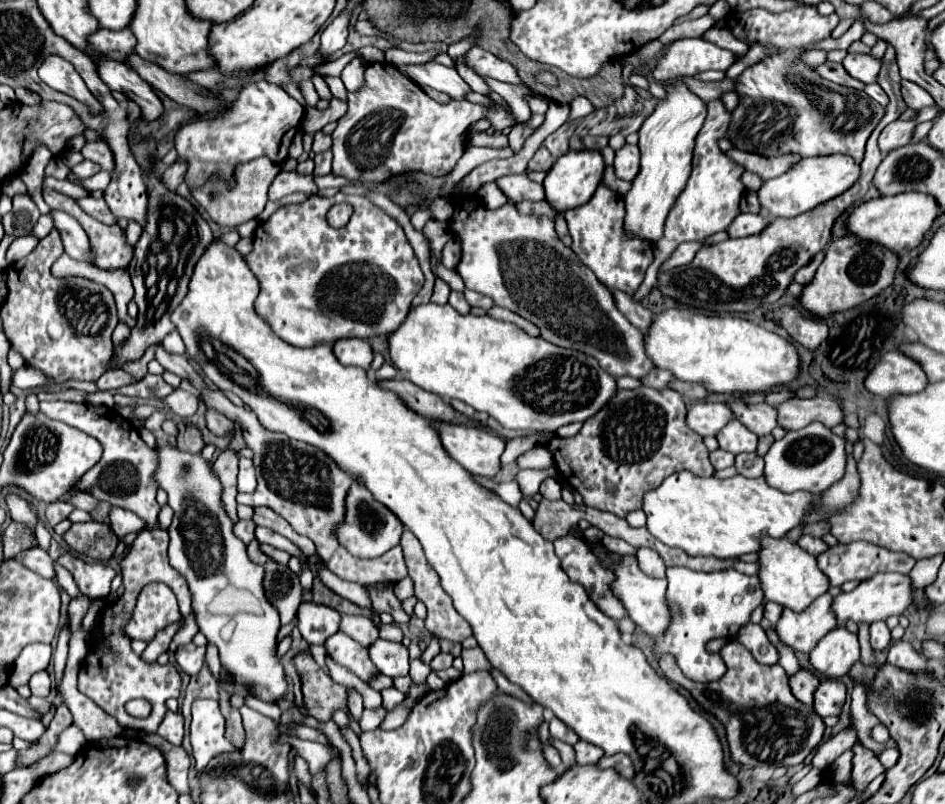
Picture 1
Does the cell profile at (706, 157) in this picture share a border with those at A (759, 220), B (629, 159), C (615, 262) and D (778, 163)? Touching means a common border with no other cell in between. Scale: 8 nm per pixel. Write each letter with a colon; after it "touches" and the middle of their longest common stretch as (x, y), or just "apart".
A: touches (732, 220)
B: apart
C: touches (646, 270)
D: touches (735, 161)

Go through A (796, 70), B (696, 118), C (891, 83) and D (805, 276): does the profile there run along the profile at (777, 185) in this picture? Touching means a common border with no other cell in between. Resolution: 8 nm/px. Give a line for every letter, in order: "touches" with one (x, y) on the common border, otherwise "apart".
A: touches (832, 154)
B: apart
C: touches (822, 202)
D: apart

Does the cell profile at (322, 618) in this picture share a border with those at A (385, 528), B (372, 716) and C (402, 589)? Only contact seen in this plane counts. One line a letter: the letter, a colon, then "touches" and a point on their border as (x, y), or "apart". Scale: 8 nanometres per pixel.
A: apart
B: apart
C: apart

